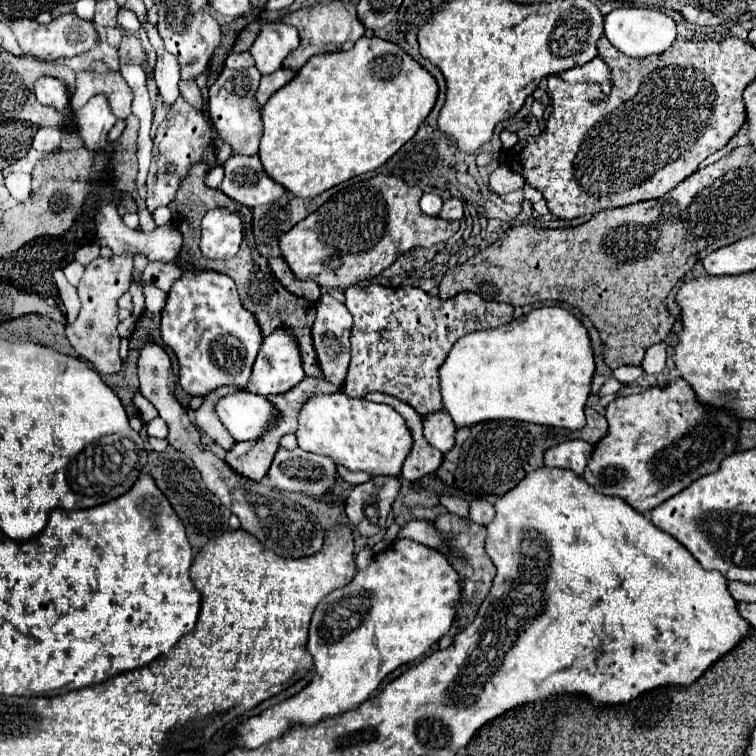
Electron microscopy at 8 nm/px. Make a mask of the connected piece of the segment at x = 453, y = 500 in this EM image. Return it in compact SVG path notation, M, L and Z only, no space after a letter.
M439 494L439 504L445 506L451 514L467 518L467 512L469 512L469 502L467 500L463 500L459 496L453 496L453 494Z

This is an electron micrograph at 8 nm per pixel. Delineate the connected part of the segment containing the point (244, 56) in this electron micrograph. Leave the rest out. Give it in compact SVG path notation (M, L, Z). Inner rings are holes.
M231 52L231 54L227 56L227 60L225 60L225 66L231 68L231 70L243 70L243 68L249 68L249 66L253 66L253 56L251 56L249 52L241 52L241 54Z

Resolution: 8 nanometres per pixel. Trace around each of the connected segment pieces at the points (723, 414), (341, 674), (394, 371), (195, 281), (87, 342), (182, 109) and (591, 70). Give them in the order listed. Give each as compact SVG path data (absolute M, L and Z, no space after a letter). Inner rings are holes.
M683 378L673 380L665 388L649 388L641 394L617 396L605 412L609 422L607 436L595 446L591 460L587 462L583 478L601 494L619 496L637 512L649 512L657 504L669 500L677 492L685 490L693 480L719 470L721 460L737 450L737 440L741 432L741 420L725 408L715 408L701 404L695 392Z
M407 538L397 540L395 544L373 556L369 566L365 568L365 574L357 572L347 586L327 594L317 604L307 644L315 660L313 682L309 682L309 686L303 688L293 698L287 698L241 724L235 736L231 738L231 744L239 744L245 748L259 748L261 744L275 740L291 724L315 724L327 716L335 716L349 708L359 706L371 696L371 692L379 688L381 680L389 672L393 672L403 664L419 660L433 644L441 640L441 636L447 634L457 616L459 602L461 602L461 580L459 572L449 564L449 560L443 554L425 548L419 542Z
M379 284L351 286L345 290L345 306L353 316L351 364L343 392L361 398L367 392L385 392L413 406L421 416L437 412L441 404L439 368L453 344L465 334L505 326L513 320L513 306L485 302L473 292L461 292L451 300L431 296L421 288L387 288Z
M217 272L203 274L183 274L173 288L169 290L167 304L161 312L161 336L167 346L171 346L179 360L179 384L189 396L205 396L219 386L235 386L245 390L245 384L251 376L251 368L259 346L263 342L261 328L255 316L241 304L235 282Z
M113 254L111 258L95 258L87 264L81 284L77 286L81 298L81 312L73 324L67 324L65 334L71 346L77 350L81 358L93 364L99 374L115 374L121 368L119 358L119 334L117 334L117 300L123 292L129 290L133 270L131 254Z
M179 98L175 108L169 110L167 118L157 128L157 134L153 140L153 158L151 158L149 178L147 178L147 202L145 202L147 210L153 214L157 208L169 206L173 202L181 178L189 172L189 166L195 160L205 158L213 168L213 166L225 164L229 156L231 156L231 148L227 148L227 144L219 144L215 136L215 128L207 120L207 116L203 116L201 110L193 108L183 98Z
M593 58L591 62L583 64L583 66L575 66L575 68L569 68L565 72L559 74L565 82L571 82L571 84L579 84L579 82L591 82L591 84L599 84L603 92L609 92L611 88L611 72L605 64L603 58Z

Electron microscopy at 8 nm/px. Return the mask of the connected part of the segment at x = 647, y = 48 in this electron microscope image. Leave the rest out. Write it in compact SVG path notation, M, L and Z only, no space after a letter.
M615 8L605 16L605 36L623 54L631 58L645 58L661 54L671 48L675 40L675 20L661 10L651 8Z

